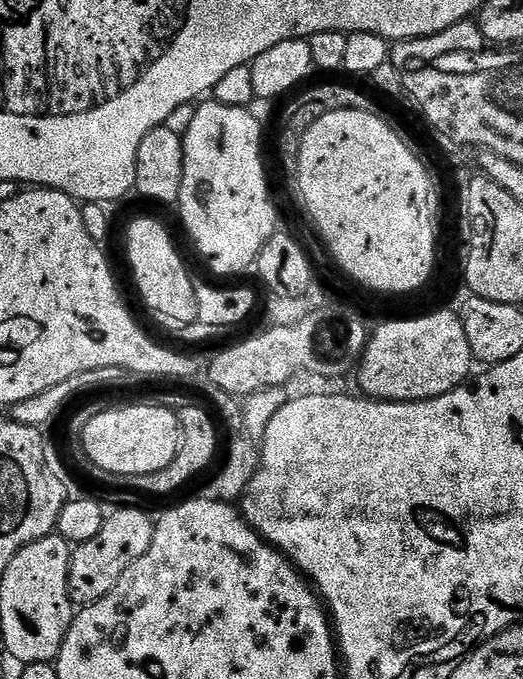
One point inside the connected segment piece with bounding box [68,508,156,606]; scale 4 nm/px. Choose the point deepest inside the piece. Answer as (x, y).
(95, 566)

